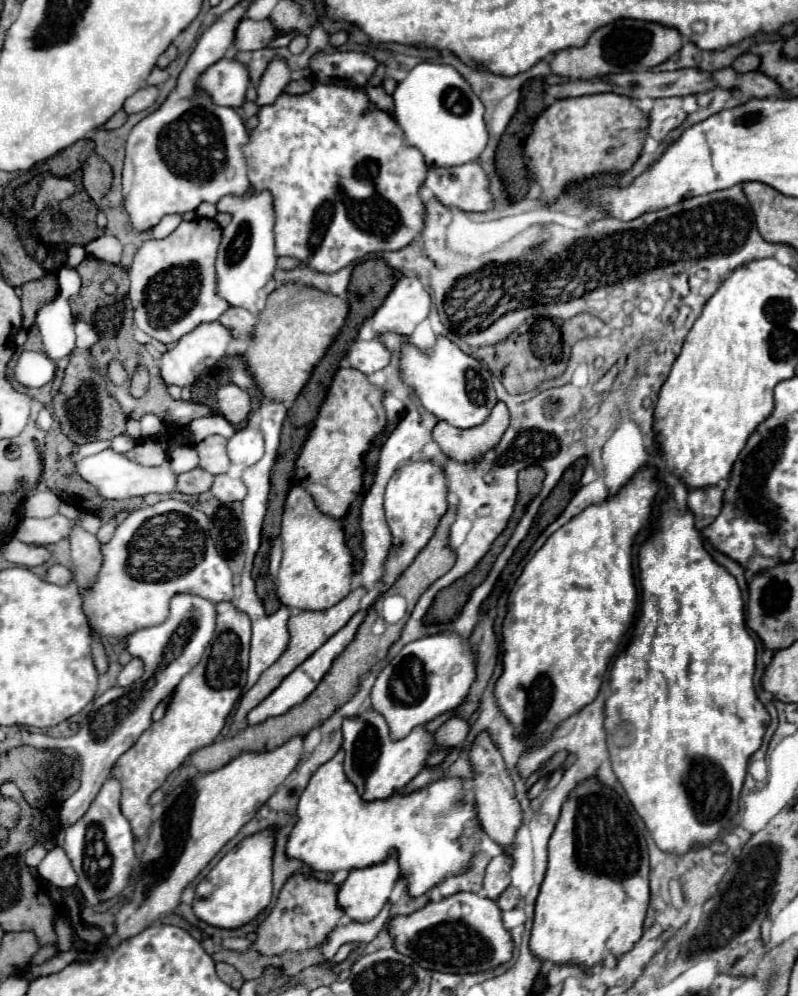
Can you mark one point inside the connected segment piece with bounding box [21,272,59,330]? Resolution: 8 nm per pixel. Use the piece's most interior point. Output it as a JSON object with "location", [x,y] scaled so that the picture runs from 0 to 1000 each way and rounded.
{"location":[43,294]}

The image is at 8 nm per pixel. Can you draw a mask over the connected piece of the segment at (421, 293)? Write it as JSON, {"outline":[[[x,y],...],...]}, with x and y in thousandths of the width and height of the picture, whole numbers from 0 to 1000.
{"outline":[[[503,279],[477,309],[470,313],[465,321],[465,329],[470,335],[500,335],[513,337],[518,335],[520,327],[535,319],[540,309],[540,297],[530,289],[523,279]]]}

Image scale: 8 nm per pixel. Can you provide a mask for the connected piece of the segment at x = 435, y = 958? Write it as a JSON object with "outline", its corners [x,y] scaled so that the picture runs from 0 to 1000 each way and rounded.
{"outline":[[[575,896],[550,906],[538,906],[513,920],[490,922],[487,940],[492,942],[495,954],[515,960],[528,972],[548,976],[608,976],[638,966],[643,960],[643,942],[630,930],[625,910],[593,896]]]}

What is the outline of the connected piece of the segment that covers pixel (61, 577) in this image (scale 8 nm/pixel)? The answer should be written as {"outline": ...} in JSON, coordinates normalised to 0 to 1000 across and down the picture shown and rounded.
{"outline":[[[76,566],[64,568],[64,570],[59,572],[59,584],[74,586],[74,588],[84,586],[84,584],[89,582],[89,572],[86,572],[86,580],[84,580],[84,572],[86,572],[86,570],[81,570],[81,568],[76,568]]]}

